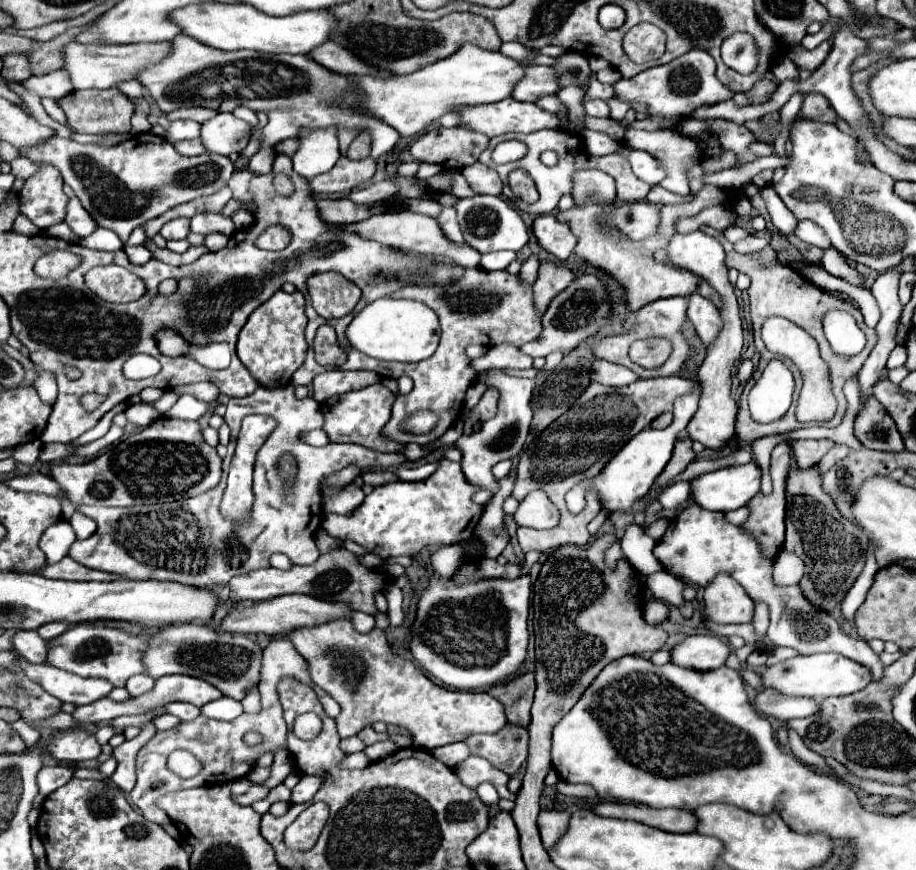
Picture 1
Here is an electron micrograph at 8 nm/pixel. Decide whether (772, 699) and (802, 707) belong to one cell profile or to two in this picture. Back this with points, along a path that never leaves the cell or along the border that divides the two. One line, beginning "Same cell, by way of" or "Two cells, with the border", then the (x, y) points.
Same cell, by way of (787, 707)

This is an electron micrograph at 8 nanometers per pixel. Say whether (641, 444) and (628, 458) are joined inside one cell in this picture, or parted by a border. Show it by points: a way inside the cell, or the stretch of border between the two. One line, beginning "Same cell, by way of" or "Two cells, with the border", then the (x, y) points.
Same cell, by way of (633, 450)

